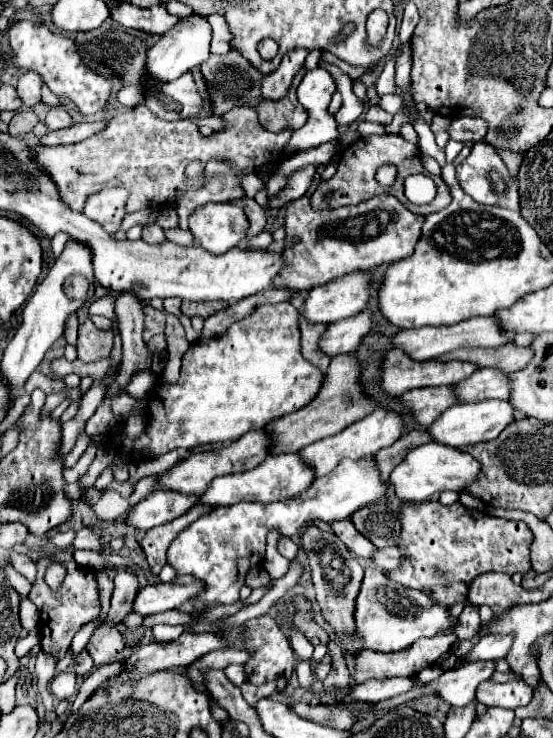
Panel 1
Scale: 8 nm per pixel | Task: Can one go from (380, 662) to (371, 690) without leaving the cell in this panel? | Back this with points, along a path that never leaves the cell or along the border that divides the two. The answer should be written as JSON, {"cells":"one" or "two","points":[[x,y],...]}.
{"cells":"two","points":[[358,685],[362,684],[363,682],[366,682],[367,680],[372,679],[386,680],[387,678],[396,677],[414,677]]}

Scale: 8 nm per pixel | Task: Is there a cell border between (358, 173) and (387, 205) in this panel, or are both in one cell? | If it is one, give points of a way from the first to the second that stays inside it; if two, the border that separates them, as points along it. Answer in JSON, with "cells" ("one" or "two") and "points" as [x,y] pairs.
{"cells":"two","points":[[318,210],[358,204],[387,193],[397,198],[399,202],[405,204],[415,214],[425,215],[426,217]]}

